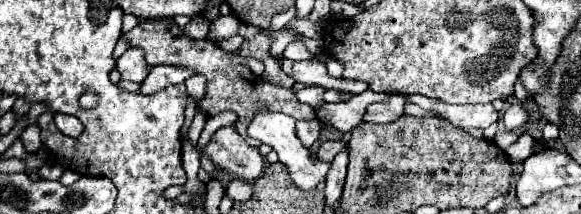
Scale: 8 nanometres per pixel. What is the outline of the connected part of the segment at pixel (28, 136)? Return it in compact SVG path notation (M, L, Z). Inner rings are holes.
M35 124L29 125L21 134L20 139L30 154L37 152L42 144L40 128Z

